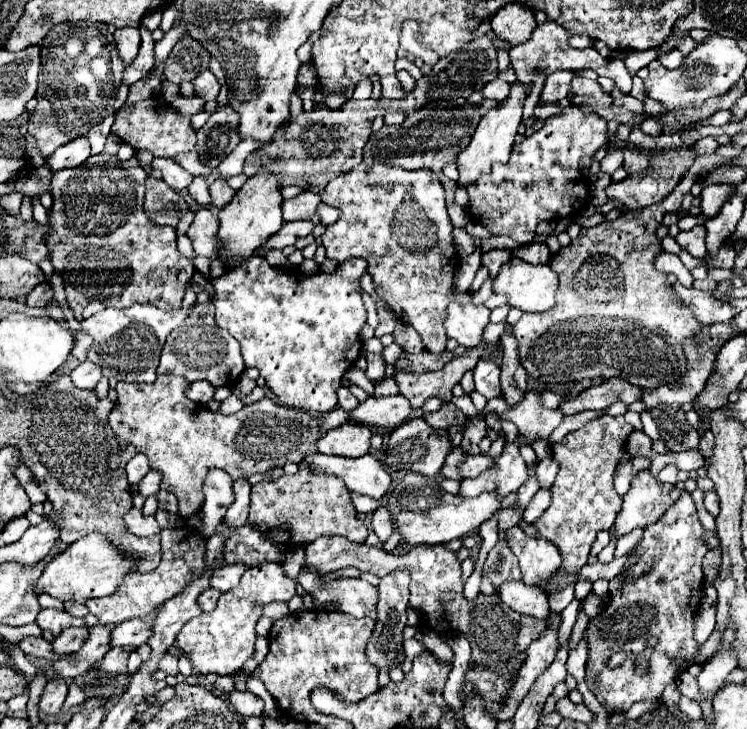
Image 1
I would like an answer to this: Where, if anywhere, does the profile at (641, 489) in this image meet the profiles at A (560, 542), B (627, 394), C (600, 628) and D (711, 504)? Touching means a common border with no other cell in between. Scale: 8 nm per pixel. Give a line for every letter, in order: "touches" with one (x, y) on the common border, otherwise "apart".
A: touches (618, 512)
B: apart
C: touches (665, 512)
D: apart

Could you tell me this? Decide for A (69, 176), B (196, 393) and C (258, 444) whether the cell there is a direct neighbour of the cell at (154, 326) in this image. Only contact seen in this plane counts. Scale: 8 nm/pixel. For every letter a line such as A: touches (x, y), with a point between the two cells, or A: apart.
A: touches (143, 303)
B: apart
C: touches (139, 383)

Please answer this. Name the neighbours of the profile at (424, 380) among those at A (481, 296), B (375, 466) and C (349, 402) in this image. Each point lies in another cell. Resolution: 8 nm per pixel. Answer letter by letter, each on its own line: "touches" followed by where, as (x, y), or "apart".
A: apart
B: apart
C: apart

